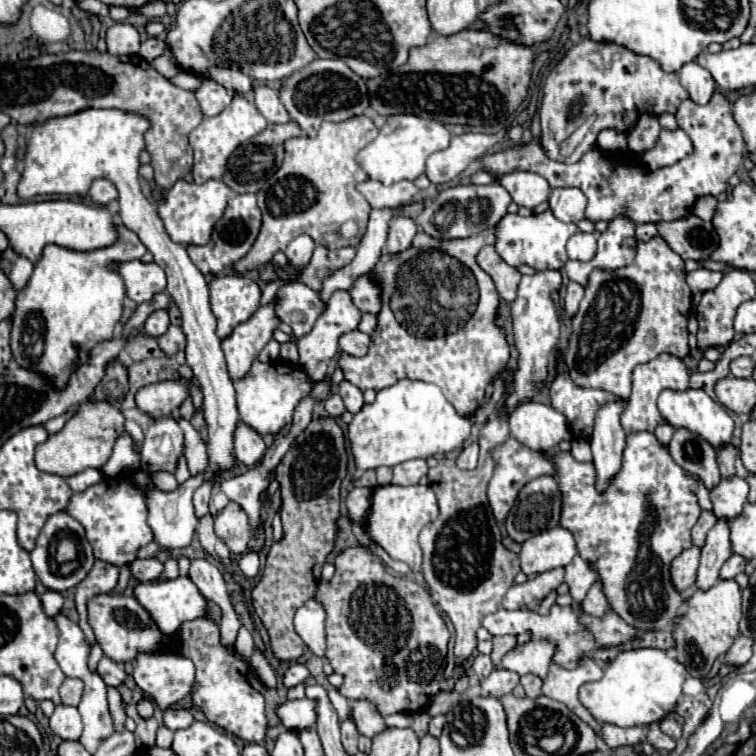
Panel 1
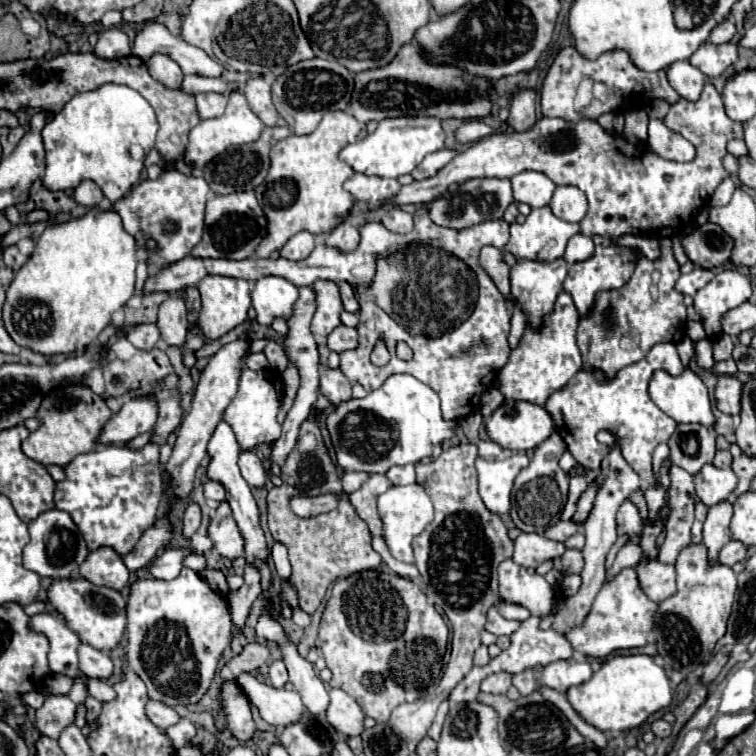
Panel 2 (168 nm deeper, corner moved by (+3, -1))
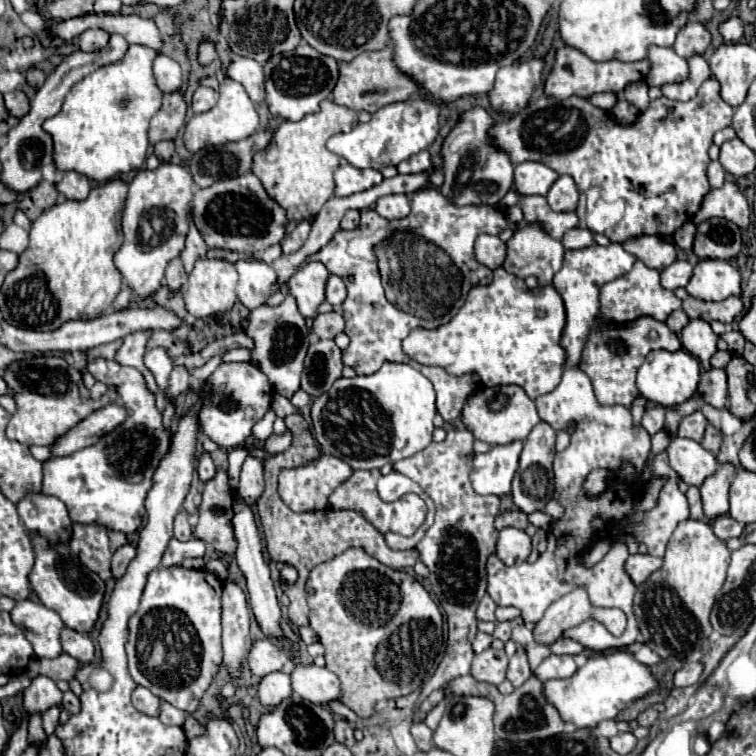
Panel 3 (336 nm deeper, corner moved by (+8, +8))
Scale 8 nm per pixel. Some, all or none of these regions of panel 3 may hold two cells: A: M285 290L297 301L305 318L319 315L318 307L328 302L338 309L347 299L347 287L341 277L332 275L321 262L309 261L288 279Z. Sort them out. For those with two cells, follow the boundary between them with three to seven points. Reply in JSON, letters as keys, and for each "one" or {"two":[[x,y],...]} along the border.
{"A":{"two":[[330,273],[325,282],[324,294],[326,301]]}}

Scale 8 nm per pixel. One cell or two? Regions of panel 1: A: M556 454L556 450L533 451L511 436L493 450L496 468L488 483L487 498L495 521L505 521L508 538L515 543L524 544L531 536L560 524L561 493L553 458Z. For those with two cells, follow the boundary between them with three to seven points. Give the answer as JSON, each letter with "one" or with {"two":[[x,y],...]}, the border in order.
{"A":{"two":[[556,478],[544,474],[528,482],[517,494],[516,501],[506,515],[505,520]]}}

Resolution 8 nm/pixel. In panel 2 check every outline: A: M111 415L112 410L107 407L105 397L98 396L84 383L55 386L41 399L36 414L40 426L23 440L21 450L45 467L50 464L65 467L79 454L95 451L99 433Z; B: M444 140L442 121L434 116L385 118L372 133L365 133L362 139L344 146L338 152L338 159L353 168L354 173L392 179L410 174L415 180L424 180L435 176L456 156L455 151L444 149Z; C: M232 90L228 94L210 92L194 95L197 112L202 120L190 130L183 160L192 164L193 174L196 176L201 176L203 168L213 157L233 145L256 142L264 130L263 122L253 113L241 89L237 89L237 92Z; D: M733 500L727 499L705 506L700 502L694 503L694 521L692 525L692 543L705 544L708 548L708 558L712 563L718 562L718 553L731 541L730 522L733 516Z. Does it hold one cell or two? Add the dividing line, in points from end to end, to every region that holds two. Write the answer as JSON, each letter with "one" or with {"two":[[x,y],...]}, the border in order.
{"A":"one","B":{"two":[[443,149],[437,149],[429,153],[410,174]]},"C":{"two":[[227,94],[224,111],[216,117],[202,119]]},"D":{"two":[[708,507],[701,531],[702,542]]}}

